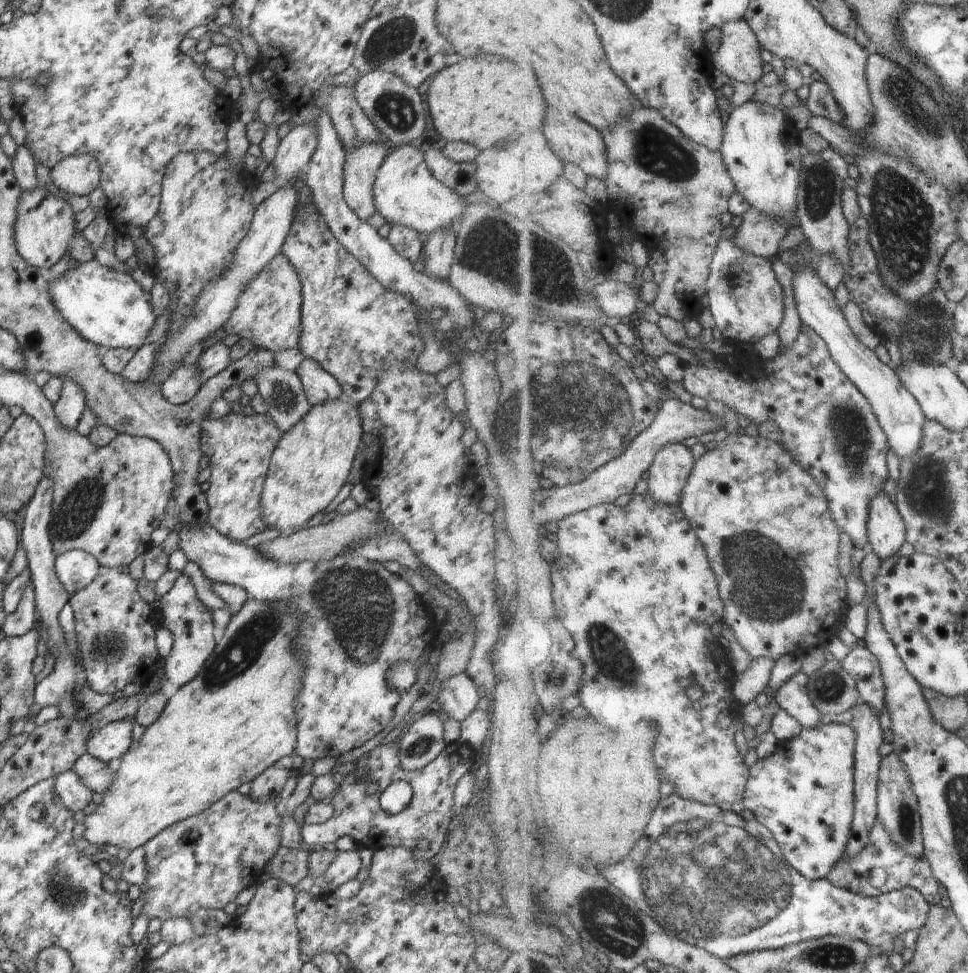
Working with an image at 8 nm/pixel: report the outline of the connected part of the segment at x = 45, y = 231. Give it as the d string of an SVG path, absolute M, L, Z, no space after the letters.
M46 187L22 191L18 200L18 218L14 222L14 241L18 254L31 266L47 272L69 252L70 244L76 237L75 212L69 203L54 196Z

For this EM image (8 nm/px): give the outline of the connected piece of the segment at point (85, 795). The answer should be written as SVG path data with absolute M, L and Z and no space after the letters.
M65 771L54 778L54 788L62 804L72 813L83 811L91 802L90 791L73 771Z

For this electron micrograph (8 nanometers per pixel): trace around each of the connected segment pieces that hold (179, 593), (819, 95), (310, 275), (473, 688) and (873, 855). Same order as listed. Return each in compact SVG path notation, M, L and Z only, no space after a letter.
M185 573L180 574L172 590L162 596L160 602L162 602L160 604L162 610L158 616L162 618L164 628L173 637L173 648L165 661L165 680L174 686L182 687L198 676L202 671L202 666L214 651L217 642L213 634L213 611L200 601L192 579Z
M813 81L811 86L810 101L808 109L813 115L818 117L827 117L838 124L844 125L844 108L840 106L840 102L836 99L832 88L828 83Z
M311 203L298 210L281 253L298 274L302 292L302 332L298 349L304 359L314 360L332 374L344 388L344 398L354 404L367 400L376 388L378 374L388 370L392 362L414 363L424 350L420 332L420 310L408 296L386 290L368 270L334 236Z
M465 672L446 678L440 684L436 707L443 709L449 718L458 723L486 704L483 694Z
M880 821L874 828L870 839L871 842L866 852L858 854L852 860L841 861L837 868L832 870L830 882L836 887L852 890L868 898L876 898L902 888L913 887L926 896L930 905L935 906L941 903L943 897L940 894L940 882L936 880L932 866L926 858L916 858L906 848L902 848Z

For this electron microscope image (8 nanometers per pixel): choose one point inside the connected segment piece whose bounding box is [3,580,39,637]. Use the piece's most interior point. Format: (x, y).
(17, 623)

